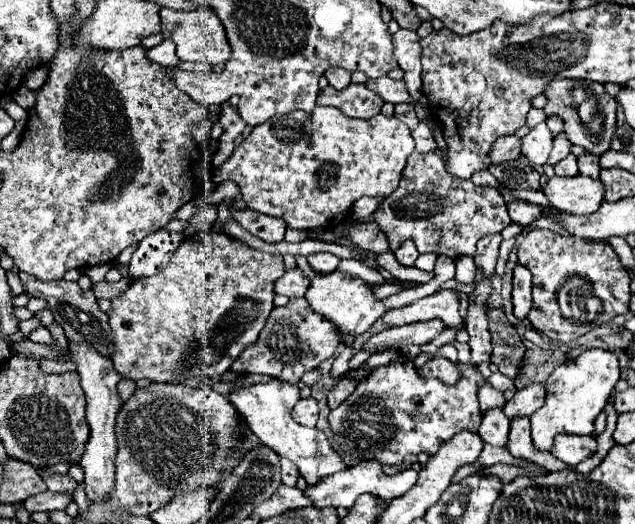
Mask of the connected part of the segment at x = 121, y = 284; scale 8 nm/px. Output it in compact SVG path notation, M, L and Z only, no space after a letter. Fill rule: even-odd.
M120 279L118 283L108 283L108 281L100 281L92 287L96 299L114 299L120 297L130 285L130 279Z

